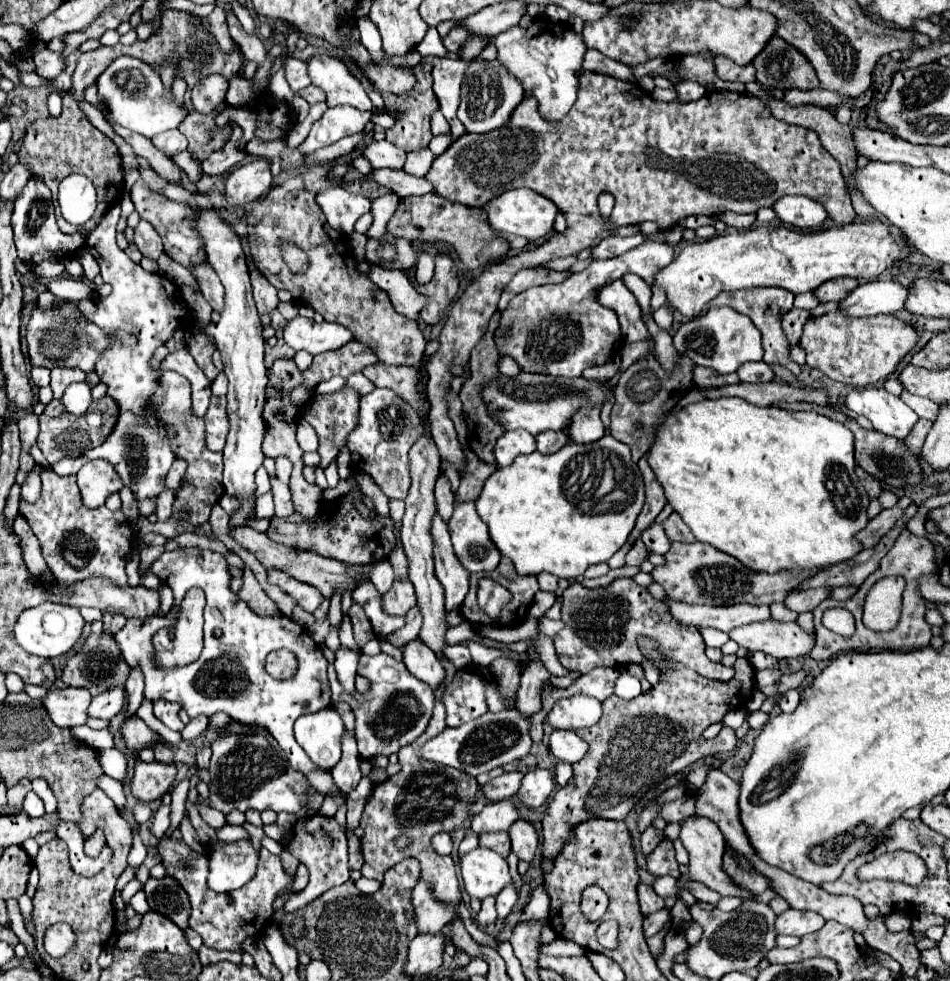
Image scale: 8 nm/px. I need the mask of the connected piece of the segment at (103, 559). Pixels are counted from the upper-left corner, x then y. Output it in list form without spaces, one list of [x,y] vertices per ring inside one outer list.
[[[50,467],[42,469],[42,493],[38,501],[28,503],[20,497],[20,515],[26,517],[30,529],[40,541],[42,557],[58,581],[82,581],[88,577],[108,577],[116,585],[126,583],[126,555],[134,541],[134,529],[122,511],[110,511],[108,507],[88,509],[80,501],[80,489],[76,475],[60,477]]]

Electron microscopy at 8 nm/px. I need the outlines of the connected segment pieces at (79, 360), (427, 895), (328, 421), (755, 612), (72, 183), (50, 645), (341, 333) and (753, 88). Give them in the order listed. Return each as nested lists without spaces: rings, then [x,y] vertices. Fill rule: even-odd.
[[[60,305],[60,309],[50,309],[50,311],[48,311],[48,313],[44,313],[44,311],[42,311],[42,309],[36,309],[36,307],[34,307],[34,311],[32,311],[32,317],[30,317],[30,321],[28,321],[28,325],[26,325],[26,343],[28,343],[28,359],[30,359],[30,365],[32,365],[32,367],[46,367],[46,369],[54,369],[54,367],[58,367],[58,365],[66,365],[66,367],[78,367],[78,369],[82,369],[82,371],[84,371],[84,373],[92,373],[92,371],[94,371],[94,363],[96,363],[96,359],[98,359],[98,357],[100,357],[100,353],[102,353],[102,351],[104,351],[104,349],[106,349],[106,345],[108,345],[108,341],[110,341],[110,339],[108,339],[108,337],[106,337],[106,333],[104,333],[104,331],[102,331],[102,329],[100,329],[100,327],[98,327],[98,325],[88,325],[88,321],[84,321],[84,317],[80,317],[80,313],[78,313],[78,309],[72,309],[72,305]],[[66,351],[68,351],[68,357],[66,357],[66,359],[62,359],[62,355],[64,355],[64,353],[66,353]],[[54,355],[58,355],[58,357],[60,357],[60,359],[62,359],[62,361],[52,361],[52,359],[50,359],[50,357],[54,357]]]
[[[418,881],[418,885],[414,887],[412,903],[416,909],[418,931],[422,931],[422,933],[438,933],[454,917],[452,907],[444,905],[442,901],[436,901],[436,897],[432,897],[432,889],[428,889],[426,881]]]
[[[342,387],[340,391],[334,393],[326,393],[326,395],[314,395],[308,401],[308,409],[304,409],[302,417],[314,427],[316,435],[318,435],[318,455],[320,455],[320,463],[318,467],[326,469],[338,455],[340,447],[346,445],[346,435],[358,425],[358,393]]]
[[[670,603],[672,617],[684,625],[694,627],[714,627],[720,631],[732,631],[734,627],[748,625],[754,621],[770,619],[768,605],[730,605],[730,607],[708,607],[708,605],[688,605],[688,603]]]
[[[68,175],[60,183],[58,205],[62,217],[72,225],[84,225],[96,209],[96,191],[86,177]]]
[[[42,603],[38,607],[26,609],[20,615],[20,619],[16,621],[14,633],[16,633],[18,645],[22,649],[26,649],[28,653],[40,655],[40,657],[58,657],[76,645],[76,641],[82,635],[84,625],[86,625],[86,621],[78,609],[66,607],[66,605],[56,605],[56,603]]]
[[[296,317],[286,323],[284,327],[284,341],[300,351],[308,351],[312,355],[324,353],[324,351],[334,351],[346,345],[352,339],[352,333],[338,323],[312,323],[308,317]]]
[[[746,83],[746,91],[758,95],[760,99],[766,99],[766,105],[770,107],[770,111],[772,111],[778,119],[788,121],[788,123],[796,123],[796,125],[802,125],[802,127],[810,127],[812,131],[816,131],[816,133],[820,135],[822,145],[824,145],[824,147],[836,157],[836,161],[842,165],[842,175],[844,175],[844,179],[850,179],[850,177],[852,177],[852,173],[854,173],[854,169],[856,169],[858,151],[856,151],[856,147],[854,147],[854,139],[852,139],[852,133],[850,133],[850,127],[848,127],[848,125],[840,125],[834,115],[830,115],[826,109],[822,109],[822,107],[818,107],[818,105],[798,105],[798,107],[790,107],[790,105],[786,105],[784,101],[770,97],[768,91],[764,91],[758,83]]]

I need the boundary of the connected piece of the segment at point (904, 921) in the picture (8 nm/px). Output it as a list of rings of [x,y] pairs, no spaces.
[[[890,913],[886,917],[886,927],[888,931],[908,931],[910,929],[910,919],[904,913]]]

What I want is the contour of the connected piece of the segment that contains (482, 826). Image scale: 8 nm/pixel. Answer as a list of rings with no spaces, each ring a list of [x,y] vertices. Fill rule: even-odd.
[[[502,799],[498,803],[486,805],[472,819],[474,819],[474,831],[482,835],[482,833],[494,833],[494,831],[508,831],[510,825],[520,819],[520,813],[510,799]]]

